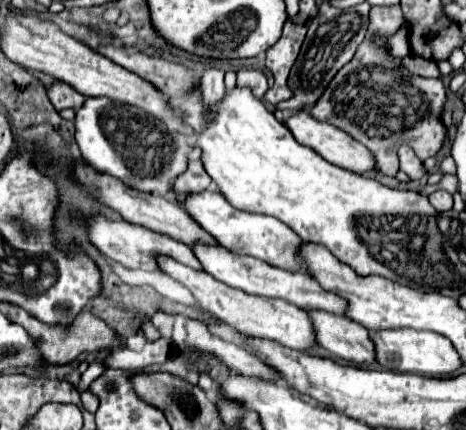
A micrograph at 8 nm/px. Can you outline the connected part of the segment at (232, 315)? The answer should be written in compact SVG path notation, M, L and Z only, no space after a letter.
M157 254L155 262L163 274L167 274L173 280L181 282L183 286L187 286L191 290L191 294L195 296L195 300L205 310L209 310L213 316L217 316L221 322L233 326L241 334L269 338L269 340L275 340L287 348L293 348L293 350L309 350L311 346L315 346L313 326L301 308L297 308L289 302L281 302L279 298L261 298L261 296L245 294L243 290L225 286L223 282L217 282L213 276L209 276L201 270L193 270L193 268L189 268L169 256L163 256L163 254Z

